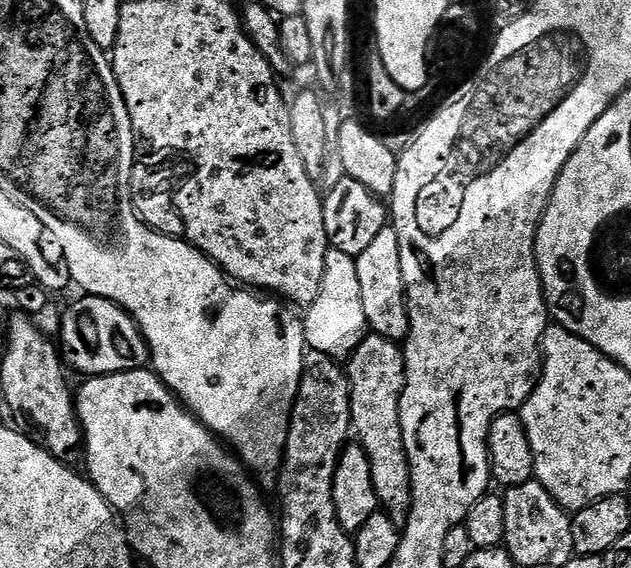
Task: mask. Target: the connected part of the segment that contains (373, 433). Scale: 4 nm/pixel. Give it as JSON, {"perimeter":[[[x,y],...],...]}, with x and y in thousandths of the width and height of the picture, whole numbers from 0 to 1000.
{"perimeter":[[[585,586],[567,606],[556,630],[548,637],[552,676],[558,683],[555,702],[555,750],[567,769],[567,782],[586,810],[586,838],[593,845],[593,866],[601,896],[618,908],[624,924],[639,930],[653,900],[653,840],[647,822],[643,789],[637,775],[634,745],[634,699],[640,688],[640,620],[629,604],[604,588]]]}

